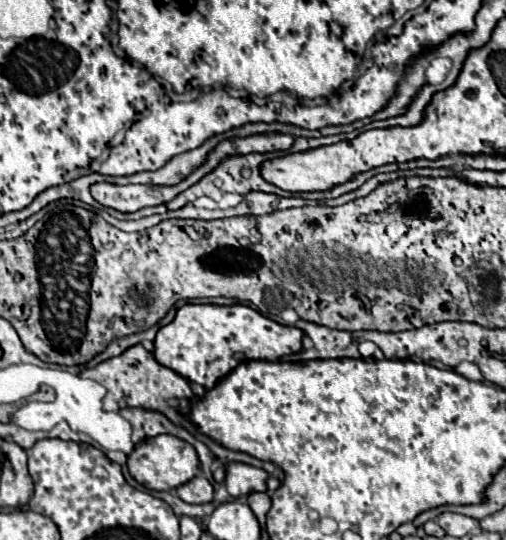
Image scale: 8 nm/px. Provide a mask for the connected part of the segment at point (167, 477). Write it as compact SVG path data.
M157 435L147 437L135 445L135 449L127 457L127 469L131 477L147 489L173 491L199 473L199 459L195 449L191 449L191 445L187 445L183 439L171 435Z

